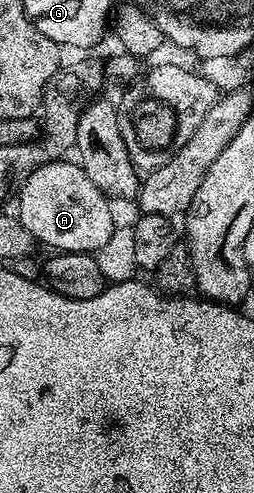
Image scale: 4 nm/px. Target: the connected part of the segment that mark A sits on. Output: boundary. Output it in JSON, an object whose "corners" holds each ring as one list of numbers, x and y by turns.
{"corners":[[55,161,37,167,22,184,18,195,18,220,32,233,39,243,47,243,55,252,84,251,95,253,116,228,114,215,110,212,111,200,92,181,88,181,88,173,77,162]]}

